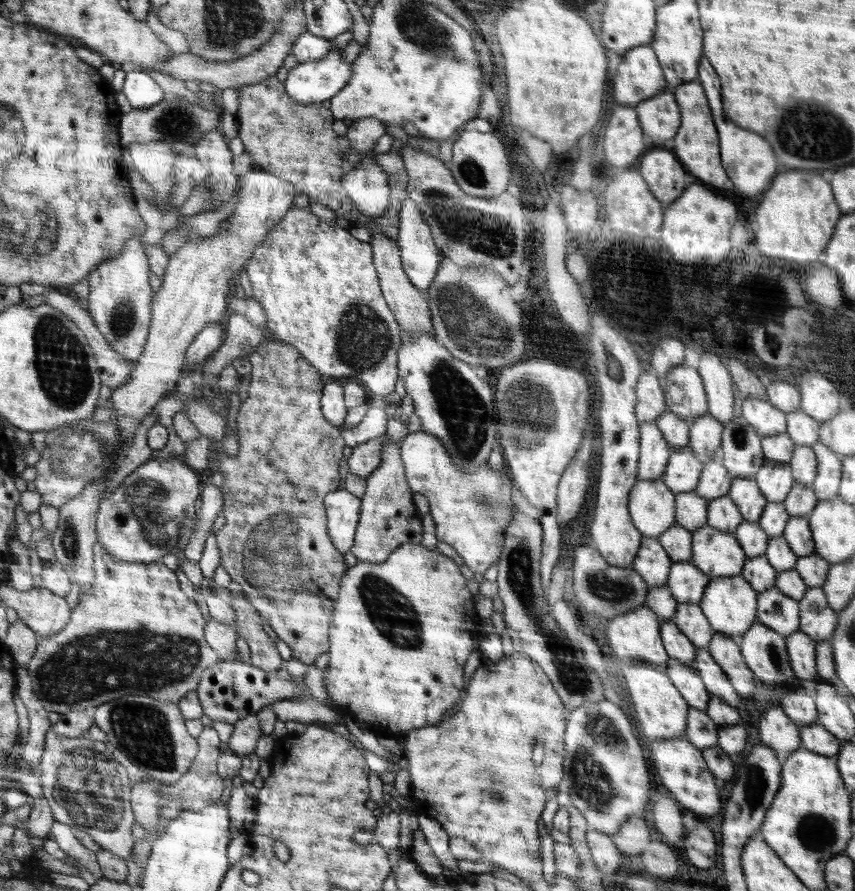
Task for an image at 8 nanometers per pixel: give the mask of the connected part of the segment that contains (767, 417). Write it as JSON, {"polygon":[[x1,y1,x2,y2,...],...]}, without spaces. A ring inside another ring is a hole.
{"polygon":[[744,399,741,416,746,419,746,422,754,428,760,437,787,432,786,413,776,408,767,399]]}

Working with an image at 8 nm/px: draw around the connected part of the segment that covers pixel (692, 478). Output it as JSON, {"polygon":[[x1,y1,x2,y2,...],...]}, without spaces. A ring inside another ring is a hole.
{"polygon":[[689,446,680,450,672,449,662,480,675,495,681,494,681,492,694,491,703,465,694,456]]}

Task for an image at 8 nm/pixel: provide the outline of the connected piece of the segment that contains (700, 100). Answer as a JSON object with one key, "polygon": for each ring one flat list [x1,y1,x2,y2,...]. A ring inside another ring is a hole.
{"polygon":[[690,81,672,89,676,102,681,112,681,125,673,136,672,151,688,174,710,182,718,188,732,188,732,182,728,179,726,171,722,168,721,154,719,153,719,136,716,126,712,122,712,115,704,90,698,82]]}

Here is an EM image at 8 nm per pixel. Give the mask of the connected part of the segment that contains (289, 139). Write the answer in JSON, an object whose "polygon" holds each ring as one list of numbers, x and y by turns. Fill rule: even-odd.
{"polygon":[[276,75,261,80,258,84,235,89,240,100,236,112,239,122,237,136,241,138,257,168,290,182,297,195,306,194,312,202,331,209,337,217,347,219,351,225,364,226,370,234,374,229,383,230,392,242,397,242,399,214,407,198,406,188,409,182,398,144,386,153,376,153,374,158,382,172,388,175,388,185,391,188,388,208,380,215,364,216,340,186,342,177,354,171,363,162,363,156,354,152,346,136,339,136,332,130,334,120,330,109,322,103,304,104,293,100]]}

